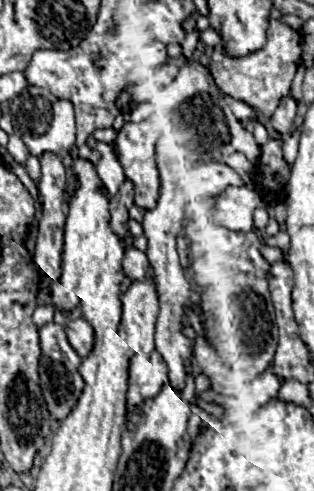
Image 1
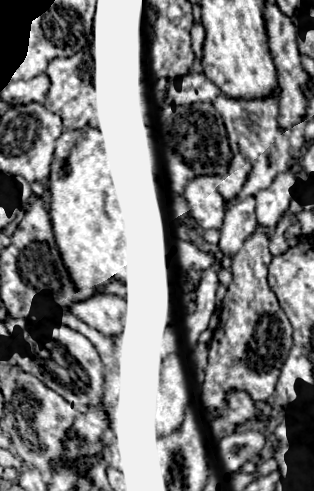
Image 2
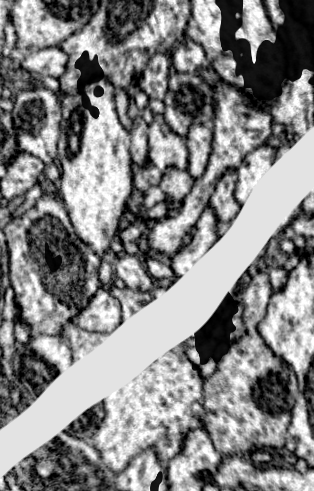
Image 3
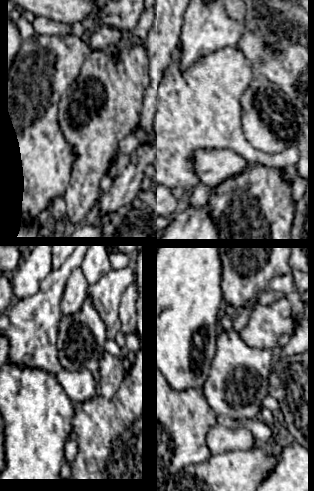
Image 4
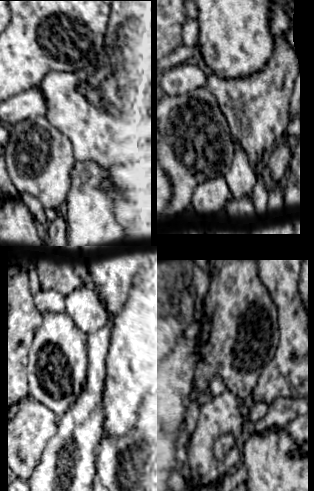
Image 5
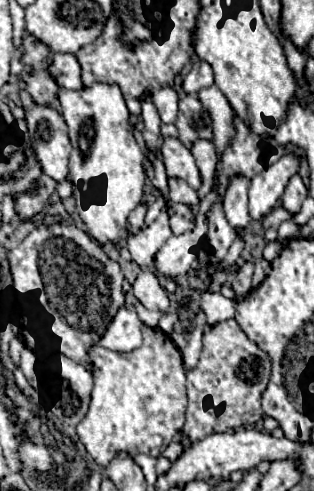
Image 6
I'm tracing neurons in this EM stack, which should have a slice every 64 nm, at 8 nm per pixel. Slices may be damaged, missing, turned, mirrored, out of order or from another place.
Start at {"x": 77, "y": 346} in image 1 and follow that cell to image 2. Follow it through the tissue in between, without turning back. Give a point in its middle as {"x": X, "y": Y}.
{"x": 110, "y": 315}

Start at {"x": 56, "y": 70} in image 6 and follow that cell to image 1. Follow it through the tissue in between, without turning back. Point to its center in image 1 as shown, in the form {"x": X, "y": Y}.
{"x": 1, "y": 91}

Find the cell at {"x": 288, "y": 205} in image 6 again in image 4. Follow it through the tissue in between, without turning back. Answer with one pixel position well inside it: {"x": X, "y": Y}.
{"x": 0, "y": 296}

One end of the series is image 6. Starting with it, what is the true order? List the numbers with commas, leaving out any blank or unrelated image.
6, 3, 4, 2, 5, 1

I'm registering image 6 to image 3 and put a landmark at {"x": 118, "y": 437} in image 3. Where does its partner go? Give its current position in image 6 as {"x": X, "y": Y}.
{"x": 102, "y": 426}

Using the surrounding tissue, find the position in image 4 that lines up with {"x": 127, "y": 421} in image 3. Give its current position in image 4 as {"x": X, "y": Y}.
{"x": 218, "y": 88}

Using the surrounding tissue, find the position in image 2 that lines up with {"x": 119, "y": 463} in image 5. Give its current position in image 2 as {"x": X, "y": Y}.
{"x": 165, "y": 451}

